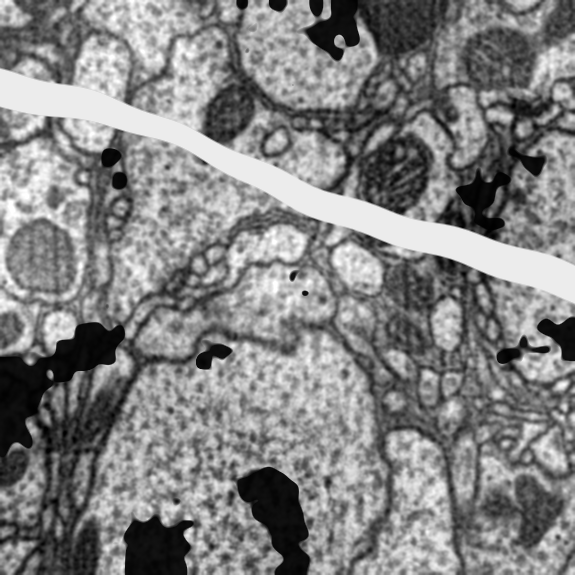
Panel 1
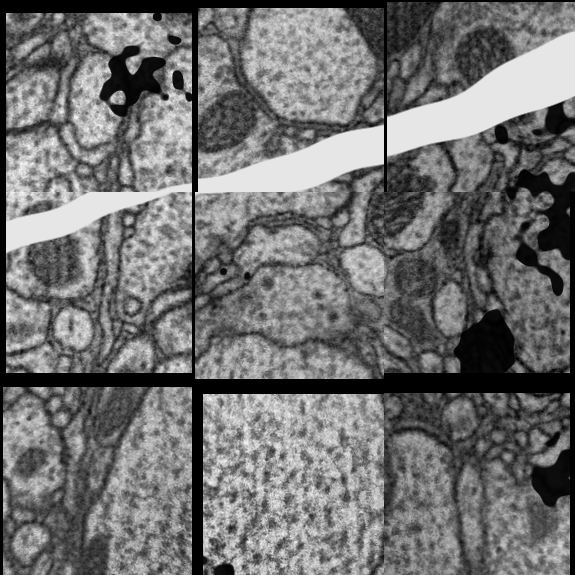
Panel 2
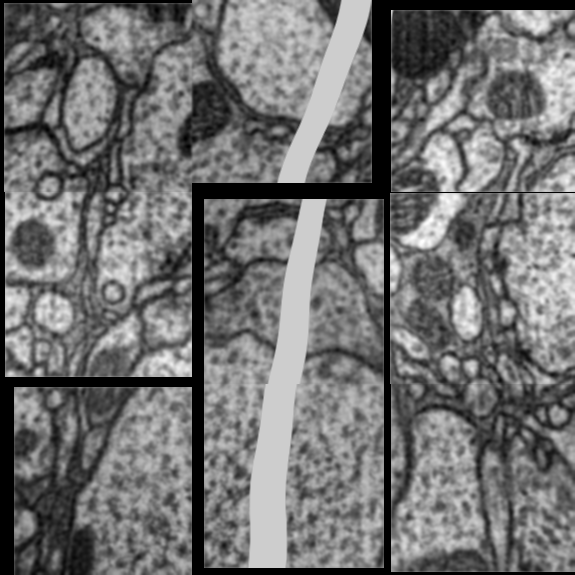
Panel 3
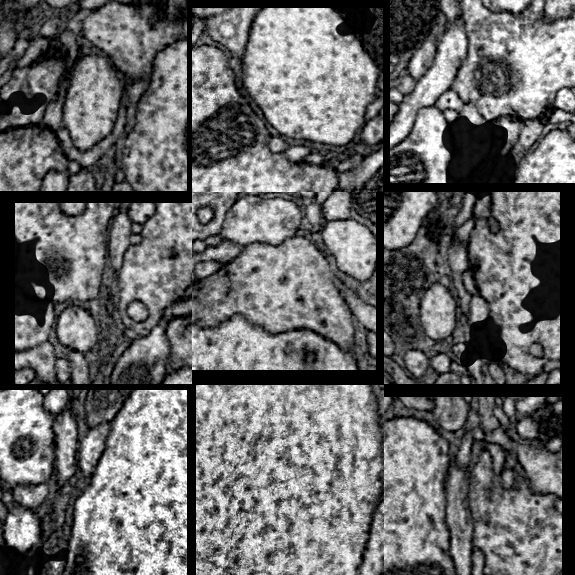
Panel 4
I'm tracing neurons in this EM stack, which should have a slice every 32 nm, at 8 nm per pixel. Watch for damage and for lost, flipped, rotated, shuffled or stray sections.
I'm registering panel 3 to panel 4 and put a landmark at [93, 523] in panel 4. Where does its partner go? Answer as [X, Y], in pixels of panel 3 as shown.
[93, 517]

